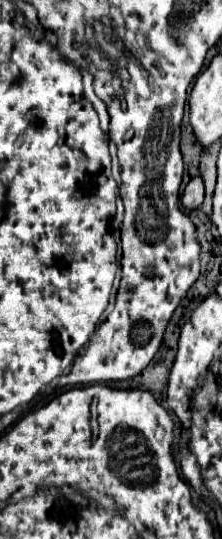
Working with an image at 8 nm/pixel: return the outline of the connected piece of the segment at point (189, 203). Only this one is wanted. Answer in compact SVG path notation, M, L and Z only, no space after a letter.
M196 176L196 178L192 178L192 180L186 184L184 194L182 194L182 204L184 204L186 208L194 210L194 208L198 208L198 206L202 204L202 200L204 200L204 182L202 182L200 176Z

